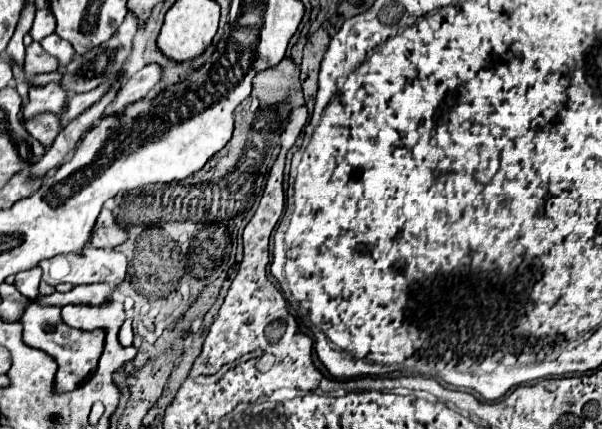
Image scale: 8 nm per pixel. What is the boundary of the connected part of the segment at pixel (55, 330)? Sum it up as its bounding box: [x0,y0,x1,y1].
[22,303,106,391]

